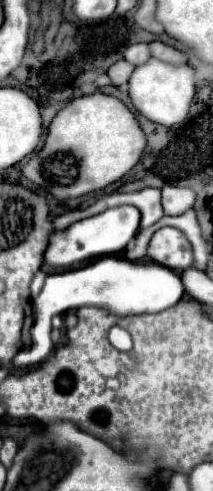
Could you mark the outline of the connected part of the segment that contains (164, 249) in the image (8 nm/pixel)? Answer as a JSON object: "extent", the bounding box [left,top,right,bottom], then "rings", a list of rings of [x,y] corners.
{"extent":[147,228,193,272],"rings":[[[159,228],[149,242],[147,260],[181,272],[181,270],[193,266],[191,244],[179,230]]]}

